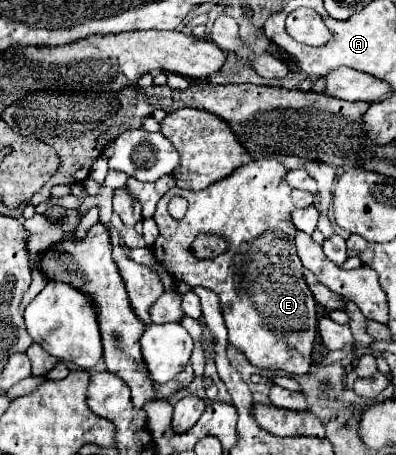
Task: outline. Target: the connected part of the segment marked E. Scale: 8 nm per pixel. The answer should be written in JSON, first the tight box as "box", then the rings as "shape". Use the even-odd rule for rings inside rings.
{"box":[153,159,317,375],"shape":[[[261,159],[235,169],[229,177],[203,191],[169,189],[161,197],[153,217],[159,225],[153,255],[173,279],[217,293],[229,329],[229,343],[239,349],[251,365],[303,375],[311,365],[317,333],[317,303],[303,277],[303,265],[295,249],[297,229],[291,221],[291,211],[309,207],[315,195],[283,183],[283,173],[285,167],[279,161]],[[175,195],[189,201],[183,219],[173,219],[167,211]],[[203,231],[221,235],[229,249],[215,259],[197,259],[191,251],[191,243]]]}

